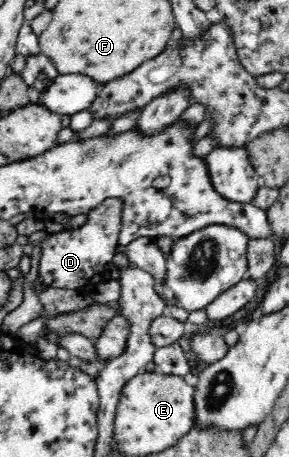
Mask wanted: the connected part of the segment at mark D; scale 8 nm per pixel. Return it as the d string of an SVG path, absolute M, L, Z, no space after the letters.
M108 198L87 215L88 220L83 226L72 231L50 233L50 236L41 242L42 254L35 286L37 292L41 284L48 284L60 288L75 288L90 294L99 282L106 280L108 264L115 248L118 247L122 220L121 206L122 200Z

